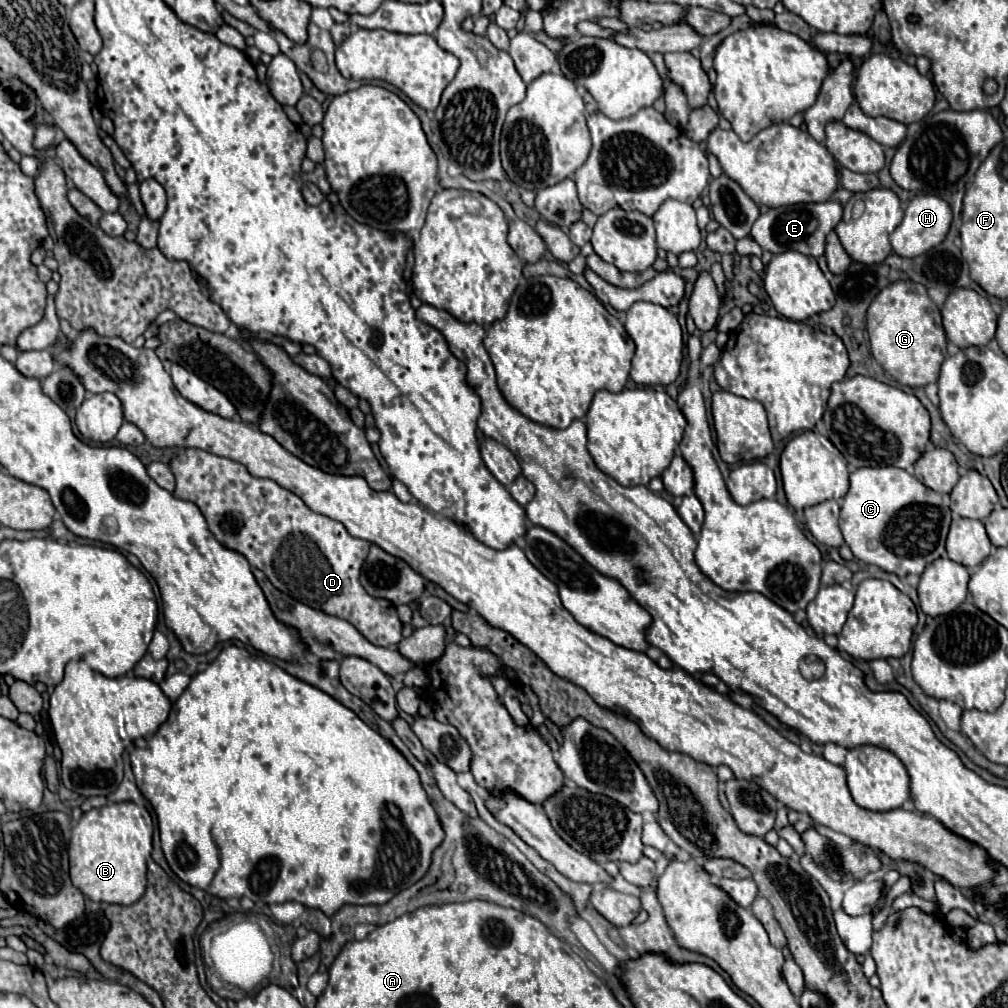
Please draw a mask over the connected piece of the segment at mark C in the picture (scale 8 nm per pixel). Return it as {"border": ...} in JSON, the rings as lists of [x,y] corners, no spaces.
{"border":[[[891,466],[855,470],[839,516],[845,544],[855,558],[879,566],[885,572],[893,572],[899,578],[923,574],[927,564],[945,556],[949,524],[951,510],[943,502],[943,496],[923,486],[905,470]]]}

